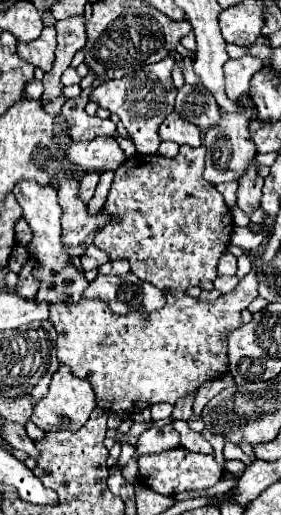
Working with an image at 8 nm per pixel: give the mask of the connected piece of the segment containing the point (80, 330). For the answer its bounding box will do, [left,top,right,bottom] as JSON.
[49,268,259,414]

